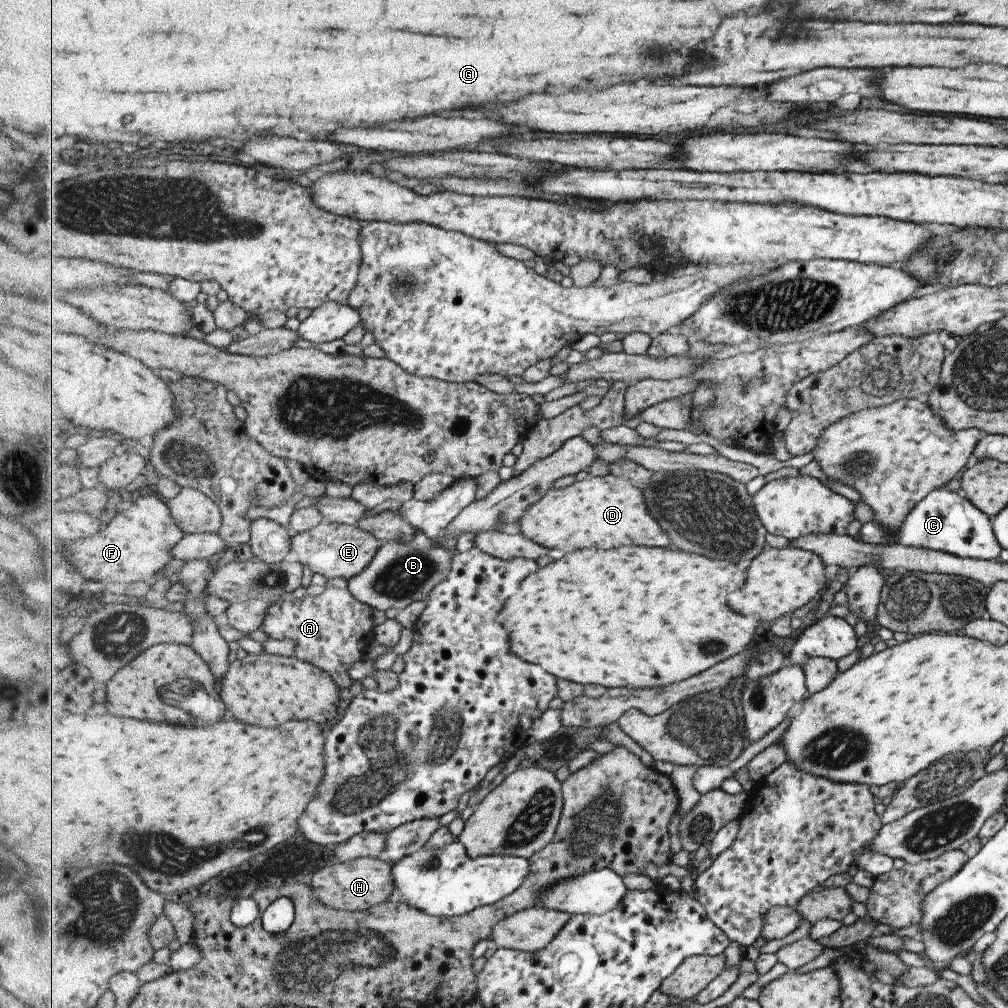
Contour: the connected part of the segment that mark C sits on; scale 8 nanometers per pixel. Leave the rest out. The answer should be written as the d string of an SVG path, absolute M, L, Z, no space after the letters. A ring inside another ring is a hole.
M939 488L930 492L912 508L912 512L902 522L900 530L890 532L884 530L880 524L870 521L862 525L857 540L873 545L904 544L914 548L948 552L962 558L991 561L998 559L1003 549L994 536L991 519L960 492Z

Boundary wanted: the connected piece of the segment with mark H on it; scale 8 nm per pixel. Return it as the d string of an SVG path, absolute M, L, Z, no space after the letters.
M362 857L350 862L340 862L318 870L311 882L316 896L330 908L343 911L364 911L390 900L396 892L394 864L384 858Z

